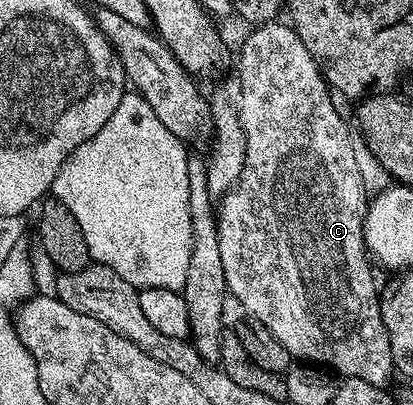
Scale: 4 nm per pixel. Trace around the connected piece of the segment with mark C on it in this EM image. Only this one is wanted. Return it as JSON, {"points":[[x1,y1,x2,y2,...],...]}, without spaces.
{"points":[[273,21,256,25,244,39,240,47,240,72,238,78,242,85,242,101,240,116,242,129,246,133,246,161,240,174,240,180,231,187,218,203,218,250,222,253,222,269,226,269,226,285,228,294,237,299,245,307,247,314,253,319,262,321,282,345,286,345,293,360,307,361,312,365,323,365,333,372,341,371,344,377,362,377,362,381,370,381,379,387,385,386,388,378,394,375,392,354,390,353,390,337,386,333,386,325,380,312,380,293,378,282,372,276,373,264,370,262,368,248,364,245,364,218,368,212,370,191,364,188,364,175,360,172,360,163,356,160,356,147,352,144,352,135,336,108,337,100,330,90,320,67,310,57,310,49,302,45,302,37,287,22]]}

